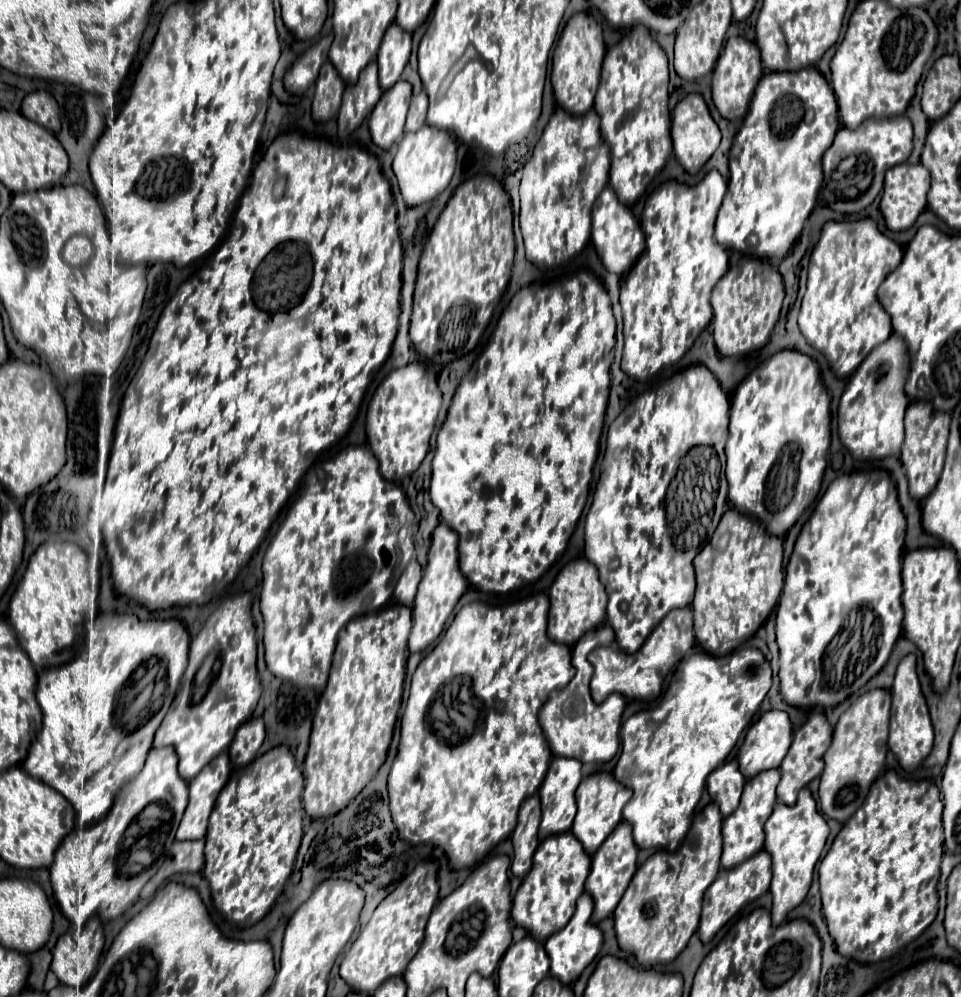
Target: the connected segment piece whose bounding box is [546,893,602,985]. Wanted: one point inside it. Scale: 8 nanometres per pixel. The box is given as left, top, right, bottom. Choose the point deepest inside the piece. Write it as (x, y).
(571, 950)

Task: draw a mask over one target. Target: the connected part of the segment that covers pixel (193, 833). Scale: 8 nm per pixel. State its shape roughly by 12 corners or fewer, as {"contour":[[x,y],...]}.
{"contour":[[218,755],[190,781],[178,841],[204,839],[218,793],[230,777]]}

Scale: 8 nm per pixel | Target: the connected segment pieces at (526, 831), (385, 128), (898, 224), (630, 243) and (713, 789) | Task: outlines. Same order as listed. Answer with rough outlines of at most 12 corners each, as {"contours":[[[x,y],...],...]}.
{"contours":[[[528,797],[512,833],[512,873],[524,877],[538,847],[540,799]],[[398,81],[368,119],[372,141],[402,137],[412,87]],[[902,163],[886,171],[880,211],[906,231],[926,209],[930,173]],[[606,187],[594,203],[592,243],[626,275],[644,251],[632,211]],[[736,761],[710,773],[708,793],[724,817],[736,811],[746,779]]]}

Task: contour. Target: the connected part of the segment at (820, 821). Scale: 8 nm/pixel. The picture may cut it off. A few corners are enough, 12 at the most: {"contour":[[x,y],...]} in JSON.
{"contour":[[810,789],[766,821],[772,925],[812,885],[830,827]]}

